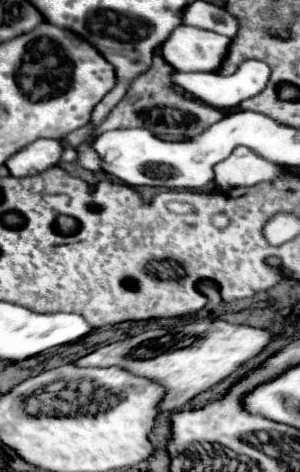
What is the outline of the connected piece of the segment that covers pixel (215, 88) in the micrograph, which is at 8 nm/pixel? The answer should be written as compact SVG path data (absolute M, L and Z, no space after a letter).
M245 61L233 75L219 75L219 73L181 73L181 71L173 71L171 73L171 83L183 87L183 91L191 93L195 99L213 105L213 107L225 107L225 109L235 109L239 107L241 101L251 99L255 95L259 95L267 81L269 81L269 73L271 69L263 63L263 61Z

